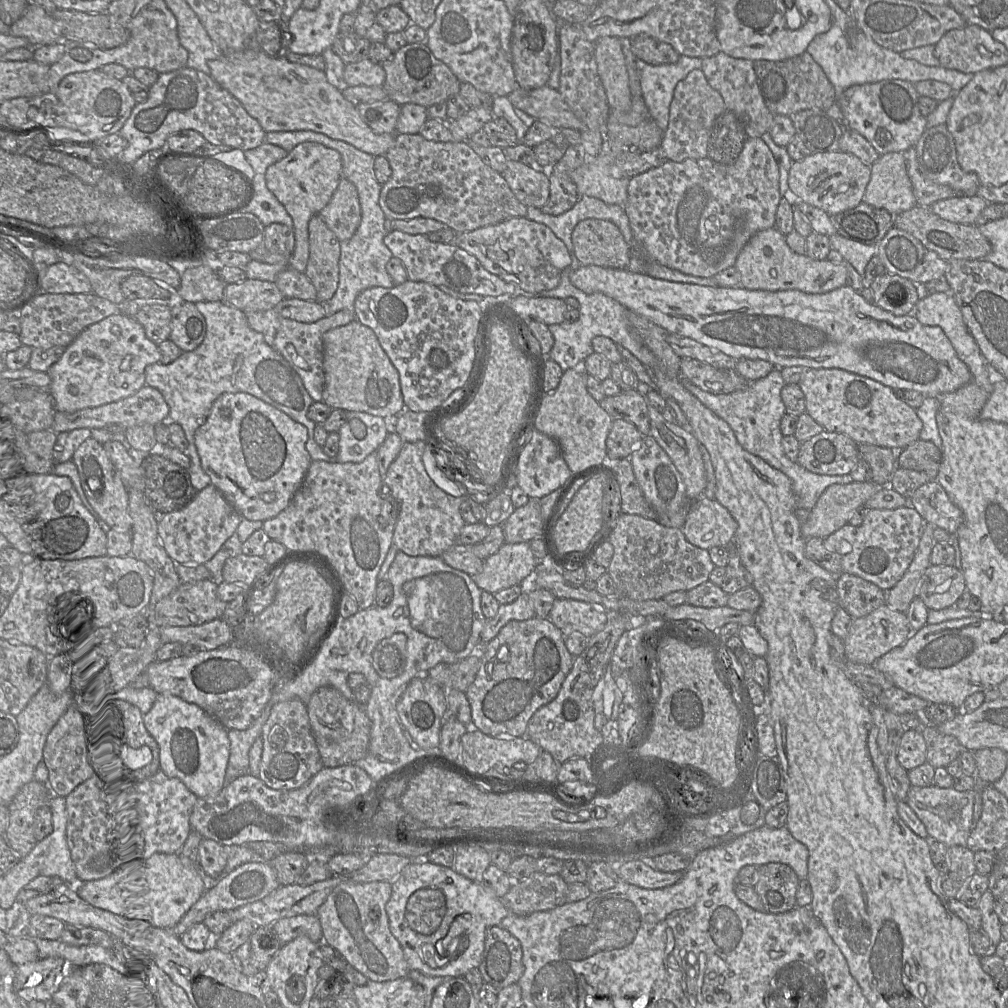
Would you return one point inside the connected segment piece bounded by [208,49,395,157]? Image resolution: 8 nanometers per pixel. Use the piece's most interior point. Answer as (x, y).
(282, 96)

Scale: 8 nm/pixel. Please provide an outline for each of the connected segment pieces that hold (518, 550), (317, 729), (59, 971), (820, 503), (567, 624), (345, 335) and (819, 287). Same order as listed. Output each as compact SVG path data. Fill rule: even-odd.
M528 542L504 543L499 550L484 560L483 569L473 577L476 585L494 594L514 585L527 584L536 569L538 560L534 557Z
M331 686L317 689L306 704L309 723L324 767L334 768L354 764L368 752L371 722L364 712L365 705L349 701Z
M58 957L39 958L18 965L15 992L26 1003L34 1000L49 1003L62 980L71 972L71 967L67 960Z
M851 482L833 484L819 497L807 520L801 524L804 540L813 537L825 539L844 525L853 514L864 508L866 502L889 483Z
M556 598L548 619L562 632L564 637L582 634L587 638L604 629L610 615L597 604L574 599Z
M357 319L328 330L323 335L324 388L322 401L332 409L366 412L386 417L407 409L401 393L399 373L382 349L375 333Z
M775 227L755 233L737 256L734 267L740 273L740 285L749 290L800 290L819 294L846 285L847 268L828 259L814 260L807 255L794 253L786 244L785 236Z

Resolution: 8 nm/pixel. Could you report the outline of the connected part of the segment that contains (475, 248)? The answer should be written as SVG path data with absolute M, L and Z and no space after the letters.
M512 217L498 224L459 233L454 244L475 256L490 273L529 294L557 287L562 271L572 263L567 247L553 231L526 217Z

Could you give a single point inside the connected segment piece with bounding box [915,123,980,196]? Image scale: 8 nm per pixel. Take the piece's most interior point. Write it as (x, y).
(936, 153)

